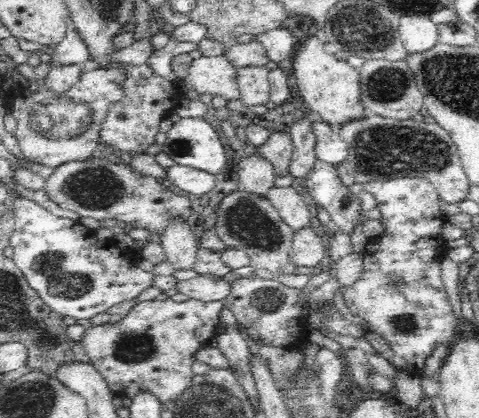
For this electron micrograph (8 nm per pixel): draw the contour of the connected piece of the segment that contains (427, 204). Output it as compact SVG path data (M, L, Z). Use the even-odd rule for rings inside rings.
M400 177L392 181L369 181L357 189L371 193L377 199L384 233L370 239L363 252L363 267L360 280L344 292L345 304L354 317L365 320L368 330L382 335L390 345L393 364L399 370L421 375L425 361L441 345L450 345L455 339L454 326L457 317L442 281L439 259L448 251L442 246L442 227L448 222L448 215L442 211L442 200L429 181L418 178ZM399 277L400 286L392 286L390 279Z

